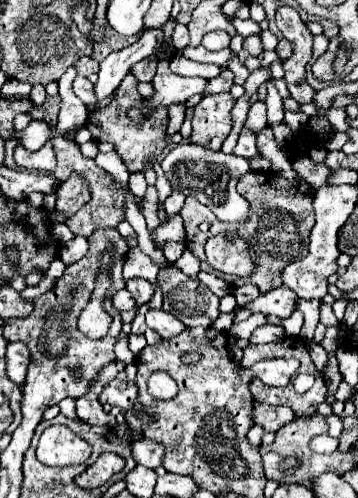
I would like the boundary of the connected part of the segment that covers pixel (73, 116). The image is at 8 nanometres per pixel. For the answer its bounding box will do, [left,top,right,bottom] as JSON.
[58,67,88,131]

